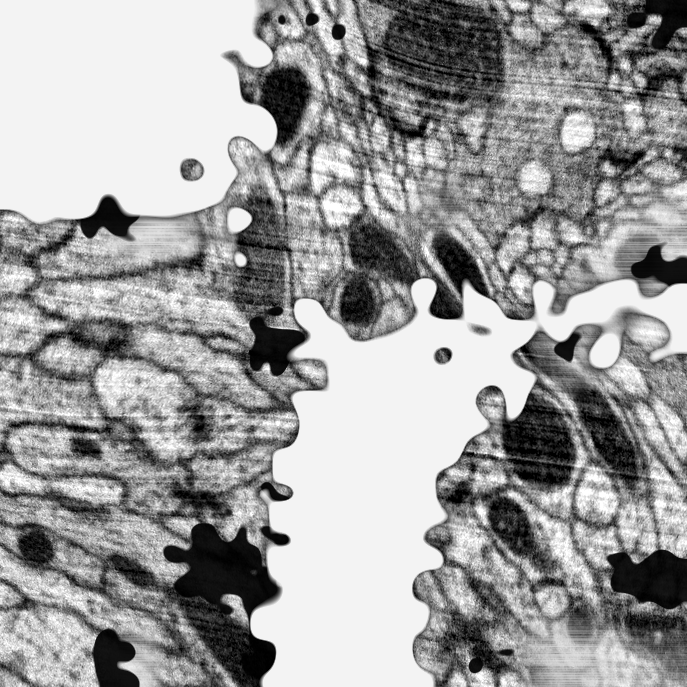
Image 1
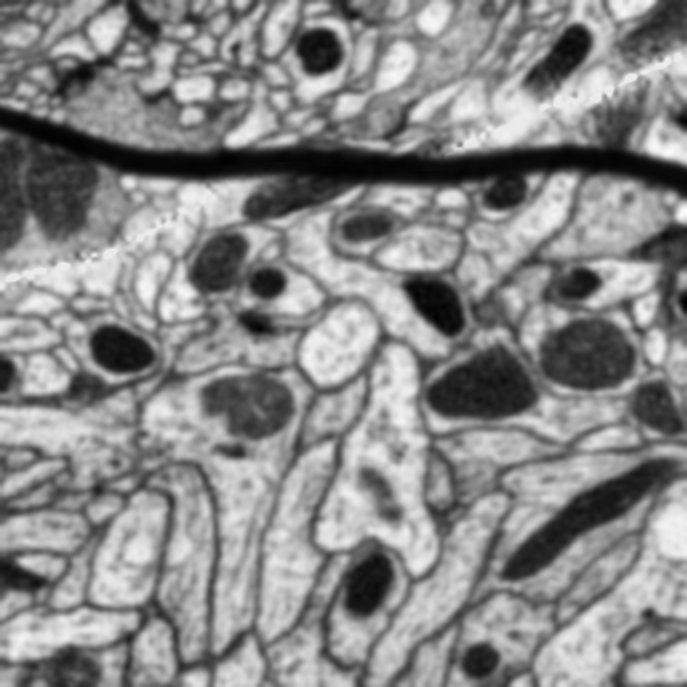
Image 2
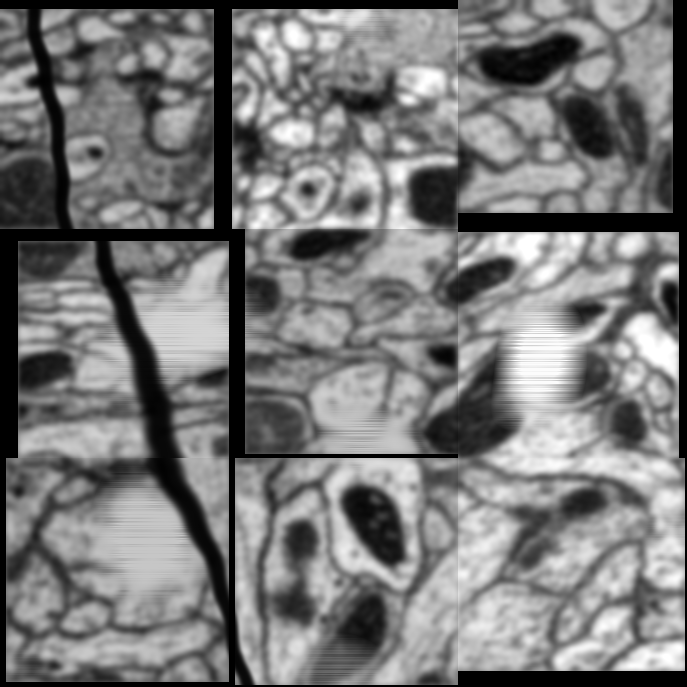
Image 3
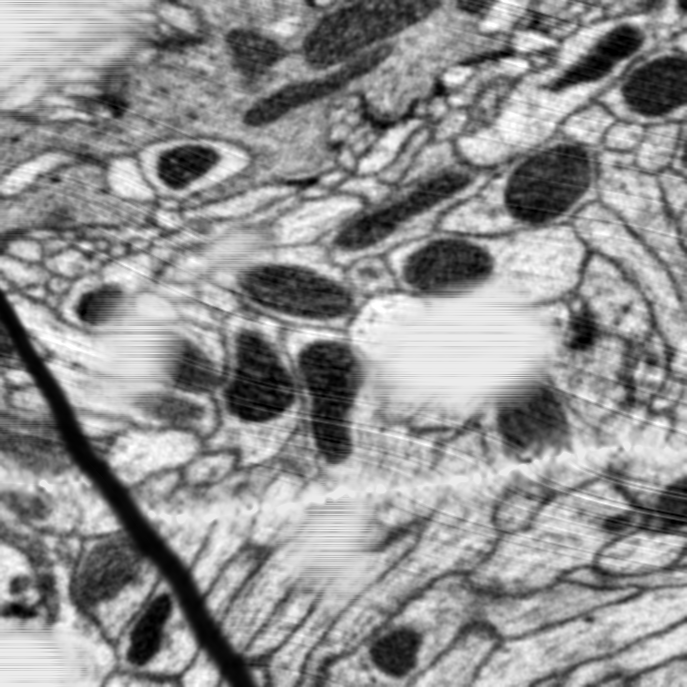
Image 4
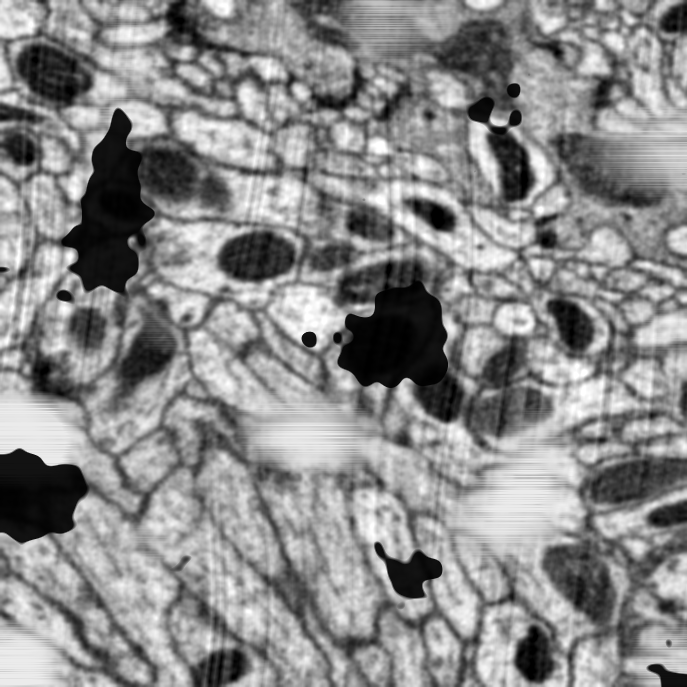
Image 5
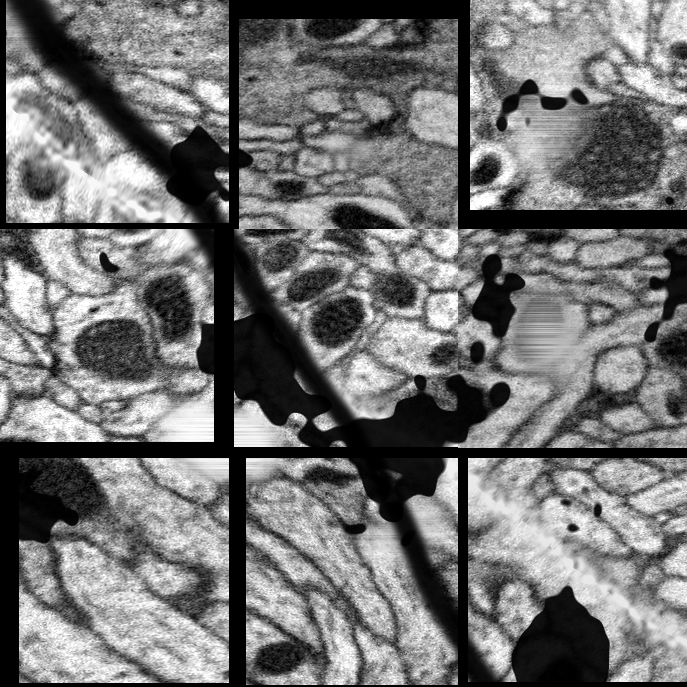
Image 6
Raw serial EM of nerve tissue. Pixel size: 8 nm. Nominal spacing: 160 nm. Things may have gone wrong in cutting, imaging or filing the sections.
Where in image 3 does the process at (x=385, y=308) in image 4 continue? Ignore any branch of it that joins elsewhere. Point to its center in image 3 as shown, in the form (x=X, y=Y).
(x=341, y=400)

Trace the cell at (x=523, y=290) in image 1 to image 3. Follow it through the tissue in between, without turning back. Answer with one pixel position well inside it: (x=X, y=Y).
(x=291, y=131)

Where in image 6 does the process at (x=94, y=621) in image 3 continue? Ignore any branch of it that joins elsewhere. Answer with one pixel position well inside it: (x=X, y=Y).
(x=568, y=517)

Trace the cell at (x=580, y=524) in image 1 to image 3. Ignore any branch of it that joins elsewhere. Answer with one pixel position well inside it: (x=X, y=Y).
(x=529, y=116)

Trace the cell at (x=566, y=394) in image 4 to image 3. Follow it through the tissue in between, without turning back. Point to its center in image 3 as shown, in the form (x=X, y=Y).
(x=423, y=316)

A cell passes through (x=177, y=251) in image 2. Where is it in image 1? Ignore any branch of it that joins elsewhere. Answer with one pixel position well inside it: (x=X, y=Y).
(x=391, y=191)

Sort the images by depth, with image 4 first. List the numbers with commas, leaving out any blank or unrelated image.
4, 5, 6, 1, 2, 3

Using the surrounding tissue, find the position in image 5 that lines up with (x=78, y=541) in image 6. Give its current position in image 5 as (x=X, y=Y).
(x=42, y=550)

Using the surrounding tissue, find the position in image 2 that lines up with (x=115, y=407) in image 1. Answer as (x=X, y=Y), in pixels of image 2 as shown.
(x=343, y=536)

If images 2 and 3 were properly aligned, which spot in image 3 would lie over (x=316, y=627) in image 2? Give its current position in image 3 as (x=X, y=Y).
(x=325, y=655)

